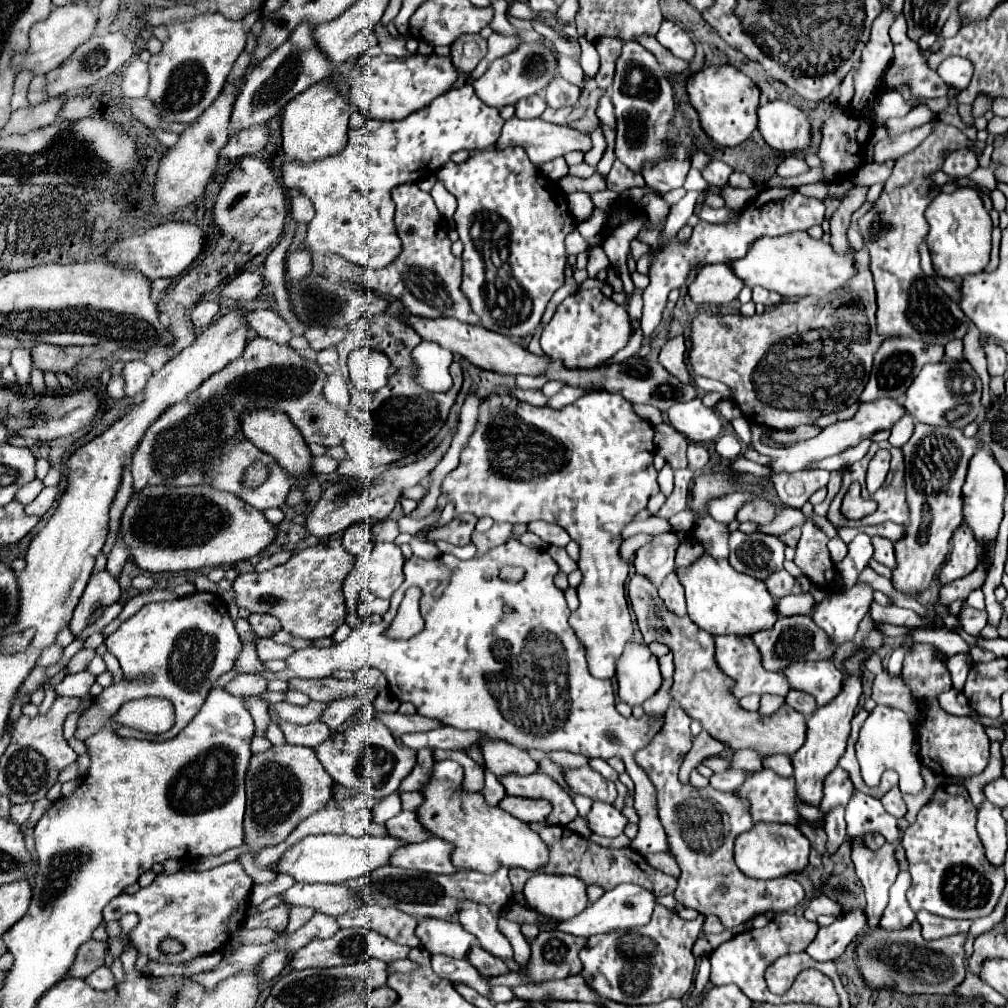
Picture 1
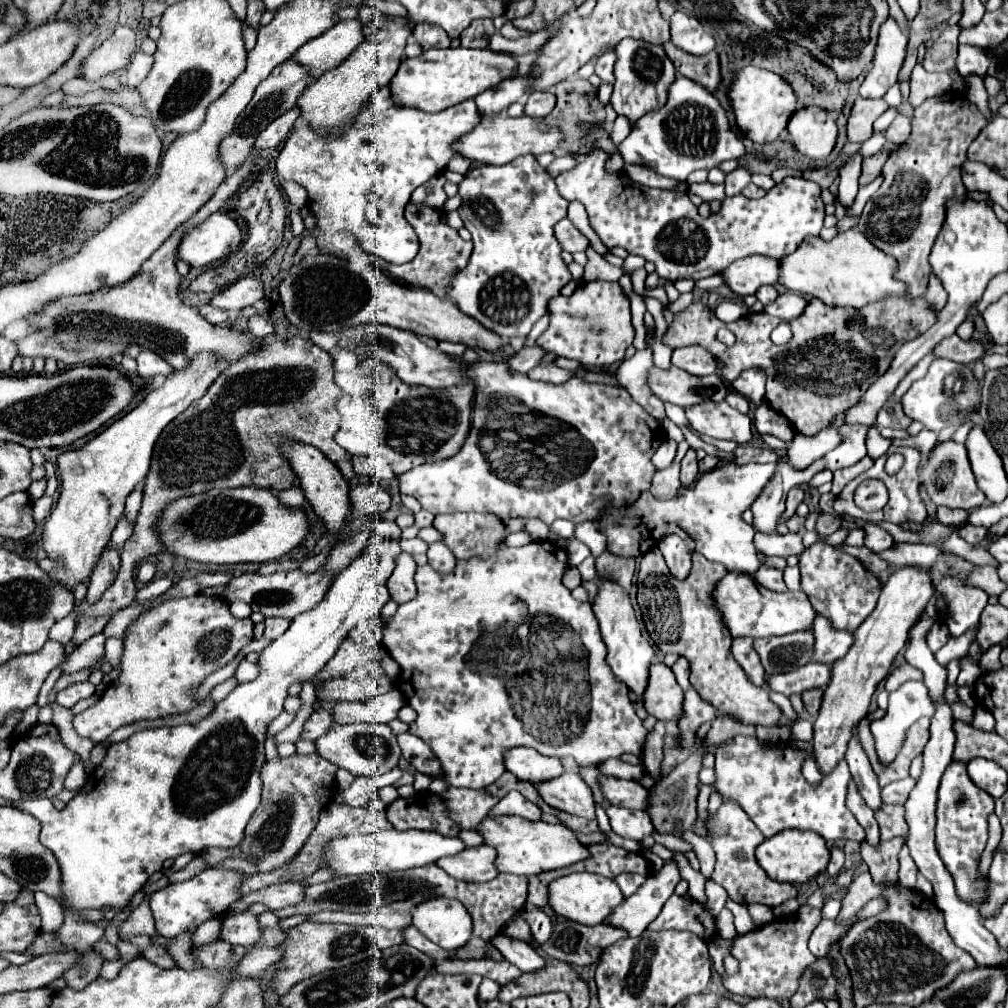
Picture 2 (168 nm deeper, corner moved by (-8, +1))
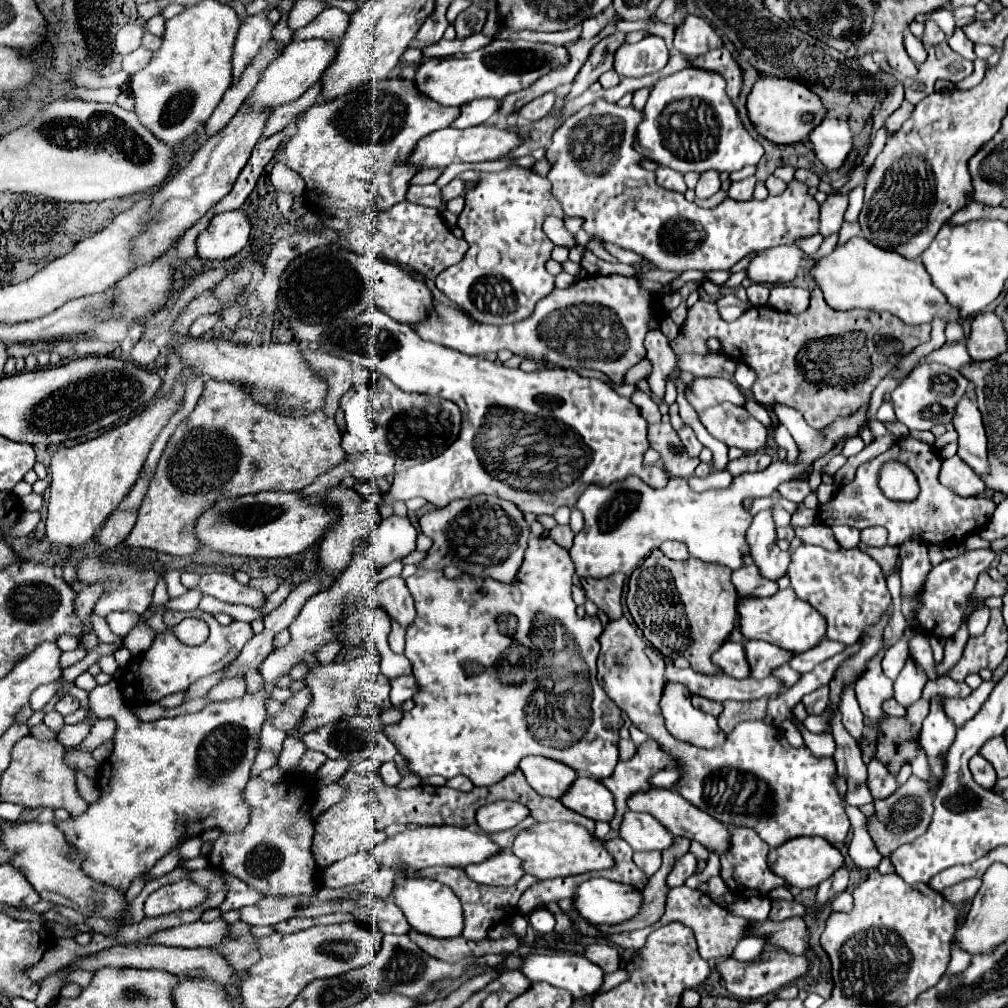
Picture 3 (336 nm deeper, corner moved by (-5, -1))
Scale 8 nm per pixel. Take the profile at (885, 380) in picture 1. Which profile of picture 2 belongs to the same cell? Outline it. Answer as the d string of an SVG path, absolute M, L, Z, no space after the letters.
M952 334L946 338L946 342L940 342L934 348L934 354L960 364L968 364L982 358L986 354L986 346L982 340L960 340L956 334Z

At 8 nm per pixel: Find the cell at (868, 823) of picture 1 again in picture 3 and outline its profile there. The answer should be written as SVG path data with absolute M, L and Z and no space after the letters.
M847 688L843 690L841 694L841 704L839 704L839 712L843 716L843 726L847 728L847 732L857 740L857 744L861 742L861 736L863 736L863 712L857 704L857 698L855 698L855 692L853 688Z

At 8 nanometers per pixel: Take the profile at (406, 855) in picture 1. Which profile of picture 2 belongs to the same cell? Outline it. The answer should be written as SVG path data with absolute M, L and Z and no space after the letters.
M484 844L466 850L466 854L458 854L454 858L442 858L442 862L436 864L458 880L488 882L500 874L494 860L496 860L496 848Z

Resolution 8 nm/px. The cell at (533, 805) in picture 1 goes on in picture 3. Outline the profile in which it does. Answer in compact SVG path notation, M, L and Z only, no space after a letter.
M501 800L495 804L485 804L477 810L477 824L485 834L501 832L517 826L527 818L527 806L515 804L509 800Z

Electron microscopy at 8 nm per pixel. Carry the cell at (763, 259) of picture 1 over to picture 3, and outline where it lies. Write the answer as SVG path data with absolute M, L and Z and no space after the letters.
M861 236L835 246L831 254L819 258L815 266L811 266L809 274L811 280L821 288L825 302L835 310L885 310L907 324L931 322L933 316L939 316L947 322L959 322L959 316L949 308L943 292L931 284L921 262L911 262L897 252L881 250Z

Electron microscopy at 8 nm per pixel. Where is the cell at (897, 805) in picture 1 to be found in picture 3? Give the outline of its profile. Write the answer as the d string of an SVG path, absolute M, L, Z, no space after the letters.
M871 760L867 768L869 768L867 784L869 784L869 790L871 790L873 798L887 798L899 788L897 780L887 772L887 768L881 762Z

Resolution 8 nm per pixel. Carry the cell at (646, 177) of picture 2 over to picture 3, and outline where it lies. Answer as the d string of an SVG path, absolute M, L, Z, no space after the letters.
M657 168L655 176L657 176L657 184L667 188L667 190L677 190L677 192L685 192L687 190L687 186L683 182L683 176L679 172L675 172L675 170Z

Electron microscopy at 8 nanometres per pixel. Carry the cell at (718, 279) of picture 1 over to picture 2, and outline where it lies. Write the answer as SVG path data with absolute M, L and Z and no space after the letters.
M750 256L742 258L742 262L734 262L722 270L726 284L740 296L754 294L764 284L776 284L780 274L780 260L766 256Z

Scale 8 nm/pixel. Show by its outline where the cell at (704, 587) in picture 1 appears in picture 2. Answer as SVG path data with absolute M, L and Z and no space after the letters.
M726 574L714 590L718 610L730 628L732 636L750 636L750 638L772 638L784 636L800 630L810 630L816 618L816 612L804 592L770 592L758 588L758 584L746 574Z

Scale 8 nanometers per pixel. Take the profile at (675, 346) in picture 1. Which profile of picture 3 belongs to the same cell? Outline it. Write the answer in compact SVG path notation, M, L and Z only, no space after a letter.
M681 354L677 366L685 372L691 372L693 376L723 376L723 378L733 378L735 372L735 362L729 356L721 354Z

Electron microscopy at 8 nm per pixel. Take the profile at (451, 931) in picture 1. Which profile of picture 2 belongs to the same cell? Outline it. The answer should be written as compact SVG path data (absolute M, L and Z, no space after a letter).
M434 898L412 908L412 924L444 950L464 946L472 936L472 918L458 900Z

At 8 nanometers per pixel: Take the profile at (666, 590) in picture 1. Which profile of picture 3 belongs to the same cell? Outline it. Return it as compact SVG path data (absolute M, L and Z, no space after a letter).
M663 542L663 544L659 546L659 550L661 550L667 558L671 558L671 560L687 560L687 558L689 558L689 552L687 552L687 548L685 548L681 542Z

